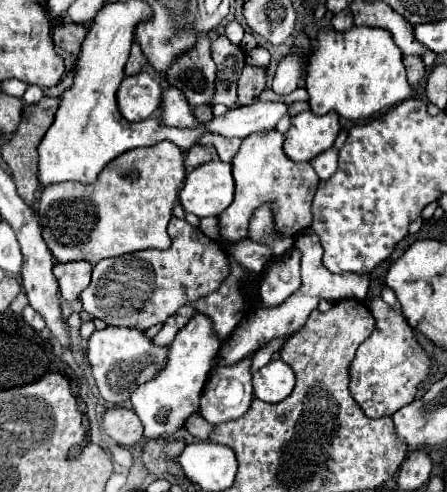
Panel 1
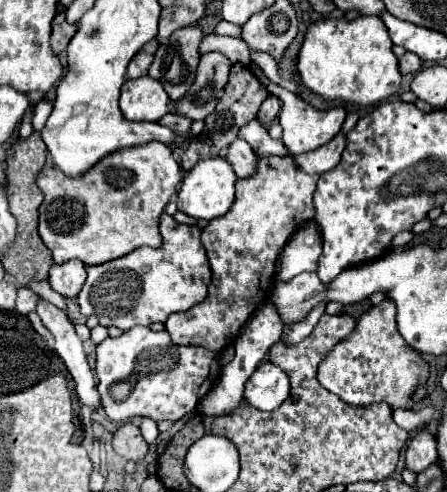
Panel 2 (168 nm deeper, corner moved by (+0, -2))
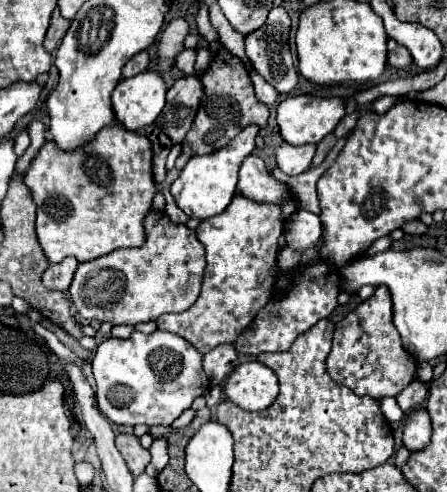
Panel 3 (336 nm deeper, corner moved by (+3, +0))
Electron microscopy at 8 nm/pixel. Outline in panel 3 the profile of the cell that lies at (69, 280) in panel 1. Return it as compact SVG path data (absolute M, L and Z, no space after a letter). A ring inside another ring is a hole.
M65 258L59 264L49 264L49 268L43 272L43 284L49 290L61 290L67 292L73 280L73 274L77 270L77 260L75 258Z

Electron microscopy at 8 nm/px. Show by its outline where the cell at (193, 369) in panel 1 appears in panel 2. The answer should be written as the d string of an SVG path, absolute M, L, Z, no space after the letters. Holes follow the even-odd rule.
M142 418L140 430L142 430L142 436L144 436L144 440L146 440L148 444L154 444L154 442L156 442L156 438L158 438L158 426L156 426L154 420Z

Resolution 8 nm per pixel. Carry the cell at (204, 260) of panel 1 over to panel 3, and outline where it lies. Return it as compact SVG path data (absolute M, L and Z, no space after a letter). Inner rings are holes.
M151 210L147 214L145 228L147 228L147 240L141 248L121 248L107 256L101 256L99 260L79 264L69 294L71 294L71 302L75 304L83 320L95 318L99 322L109 322L109 324L137 326L139 322L157 320L161 314L185 312L187 308L191 308L191 304L195 304L205 270L205 248L197 240L195 230L187 228L185 224L169 222L169 216L159 210Z

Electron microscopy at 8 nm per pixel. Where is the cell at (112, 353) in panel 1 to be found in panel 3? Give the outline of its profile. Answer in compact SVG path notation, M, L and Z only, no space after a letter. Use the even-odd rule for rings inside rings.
M133 330L125 340L107 338L93 356L99 410L113 424L161 424L171 426L175 418L191 408L193 400L207 392L209 378L203 370L203 354L171 332L143 334Z

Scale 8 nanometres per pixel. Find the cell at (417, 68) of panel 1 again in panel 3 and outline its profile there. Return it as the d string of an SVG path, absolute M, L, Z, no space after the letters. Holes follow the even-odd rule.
M397 48L397 50L389 52L389 64L393 68L409 68L413 64L413 58L405 48Z

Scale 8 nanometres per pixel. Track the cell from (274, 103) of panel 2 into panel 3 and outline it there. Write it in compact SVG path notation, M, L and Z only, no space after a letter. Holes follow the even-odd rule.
M249 124L247 128L243 128L235 136L235 140L231 140L231 144L227 144L219 152L213 152L213 154L207 154L207 156L193 156L185 164L179 178L171 186L171 194L177 202L177 206L189 218L207 220L211 216L221 214L229 206L229 202L231 202L231 198L235 196L235 190L237 190L237 172L239 172L241 160L255 150L255 136L257 134L259 134L259 126Z

